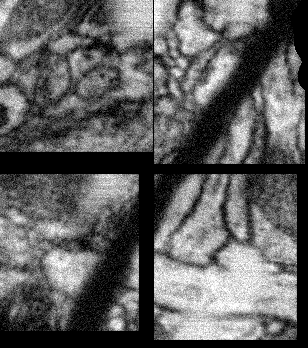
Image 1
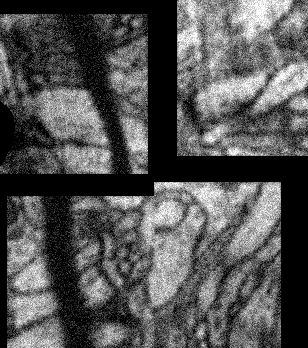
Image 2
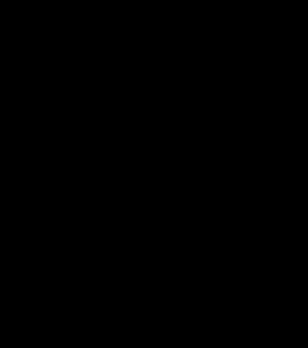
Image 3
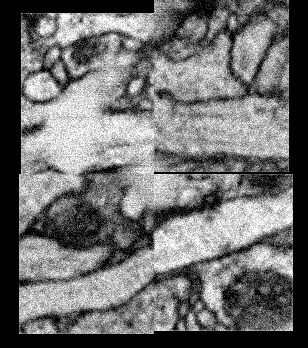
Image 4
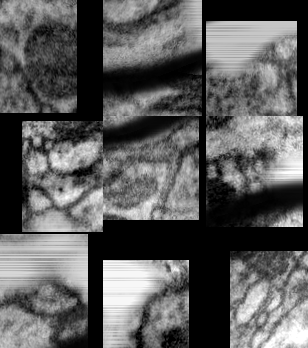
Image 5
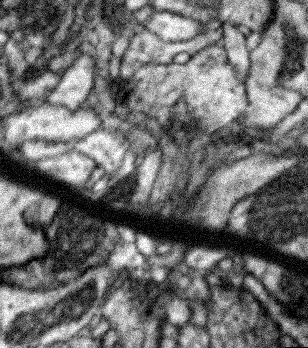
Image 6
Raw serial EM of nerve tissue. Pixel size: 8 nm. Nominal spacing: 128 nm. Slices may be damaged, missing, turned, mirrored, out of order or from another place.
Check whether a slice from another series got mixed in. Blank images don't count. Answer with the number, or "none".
none

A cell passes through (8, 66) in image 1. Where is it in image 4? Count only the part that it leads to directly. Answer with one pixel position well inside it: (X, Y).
(41, 87)

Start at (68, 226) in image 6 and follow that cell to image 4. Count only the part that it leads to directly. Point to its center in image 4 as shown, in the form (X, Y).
(79, 220)

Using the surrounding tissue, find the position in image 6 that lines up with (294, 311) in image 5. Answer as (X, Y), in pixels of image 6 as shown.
(147, 69)

